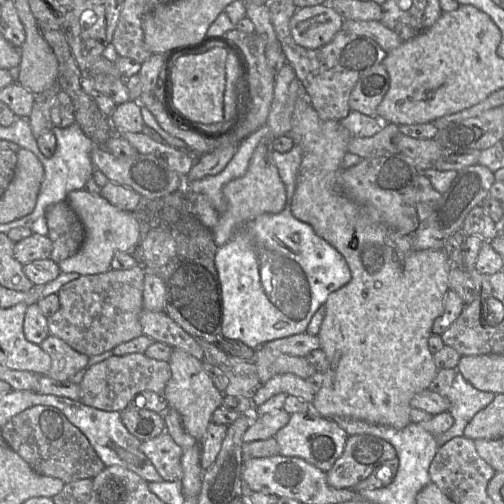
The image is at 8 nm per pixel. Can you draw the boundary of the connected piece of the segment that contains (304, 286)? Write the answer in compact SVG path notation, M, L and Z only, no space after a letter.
M287 204L280 213L262 214L244 224L237 229L228 242L218 247L215 255L215 266L222 291L223 321L221 330L225 337L238 340L252 349L257 349L269 341L305 333L313 315L321 306L324 306L328 296L351 280L351 271L342 254L334 247L331 249L324 242L316 238L313 233L309 234L308 231L311 231L310 229L312 228L307 223L296 219L292 215L289 204Z

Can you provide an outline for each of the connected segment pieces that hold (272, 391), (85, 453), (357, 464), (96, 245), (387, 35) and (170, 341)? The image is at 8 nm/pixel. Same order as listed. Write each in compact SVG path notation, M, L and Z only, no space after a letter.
M286 373L276 375L268 380L256 391L251 401L254 406L259 406L279 393L293 395L310 404L315 396L311 385L305 379Z
M37 405L14 416L2 428L6 443L37 473L58 478L64 483L92 479L107 466L88 438L57 408Z
M348 435L342 455L326 473L327 483L336 489L351 489L367 478L376 466L396 456L395 448L379 437Z
M85 189L70 191L66 202L84 227L84 241L74 255L58 263L62 273L93 275L107 272L111 270L111 261L116 252L131 253L138 244L139 225L132 212L122 210L100 194Z
M344 20L342 29L369 37L387 52L399 47L404 40L393 30L377 20Z
M143 309L139 321L143 335L172 348L181 349L196 359L204 361L205 354L197 340L175 323L166 312Z

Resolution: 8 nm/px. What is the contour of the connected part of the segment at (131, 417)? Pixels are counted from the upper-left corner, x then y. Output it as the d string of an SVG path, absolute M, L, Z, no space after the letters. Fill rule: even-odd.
M133 406L121 411L121 420L131 434L141 441L151 440L166 432L162 414Z

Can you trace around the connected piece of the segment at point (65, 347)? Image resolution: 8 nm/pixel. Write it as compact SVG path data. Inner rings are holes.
M53 335L39 345L51 358L51 368L47 376L57 381L68 381L89 366L90 357L82 354L65 341Z

